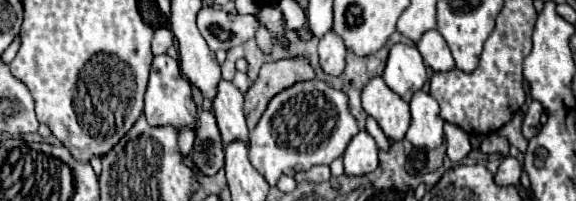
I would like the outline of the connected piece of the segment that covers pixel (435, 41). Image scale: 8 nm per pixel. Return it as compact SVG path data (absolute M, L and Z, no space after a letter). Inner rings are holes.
M431 29L427 31L421 41L417 43L417 49L419 53L423 55L425 59L425 65L439 73L439 71L453 71L455 69L455 61L453 61L453 55L445 43L445 39L439 35L437 29Z

